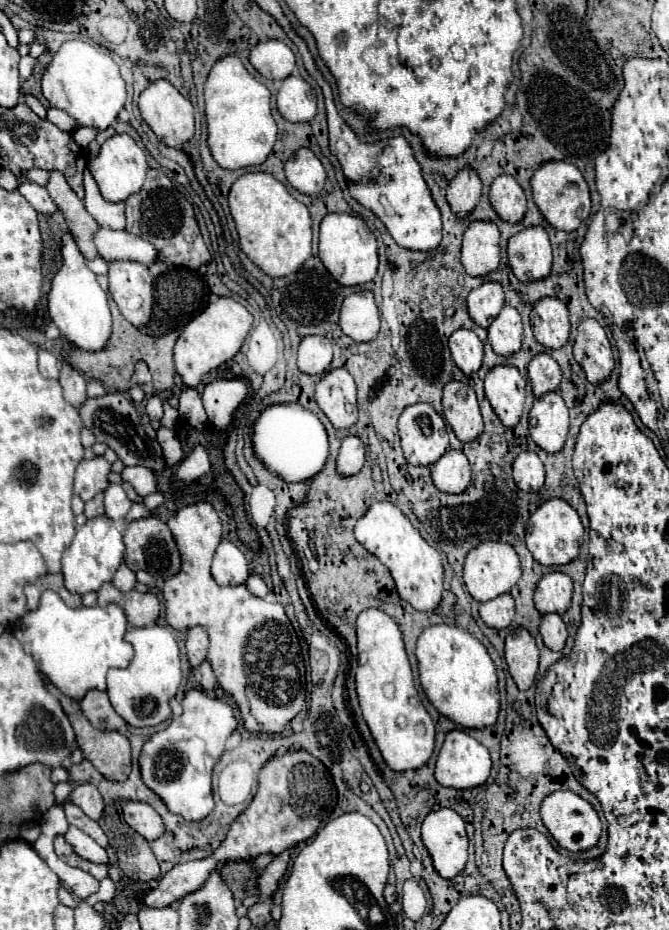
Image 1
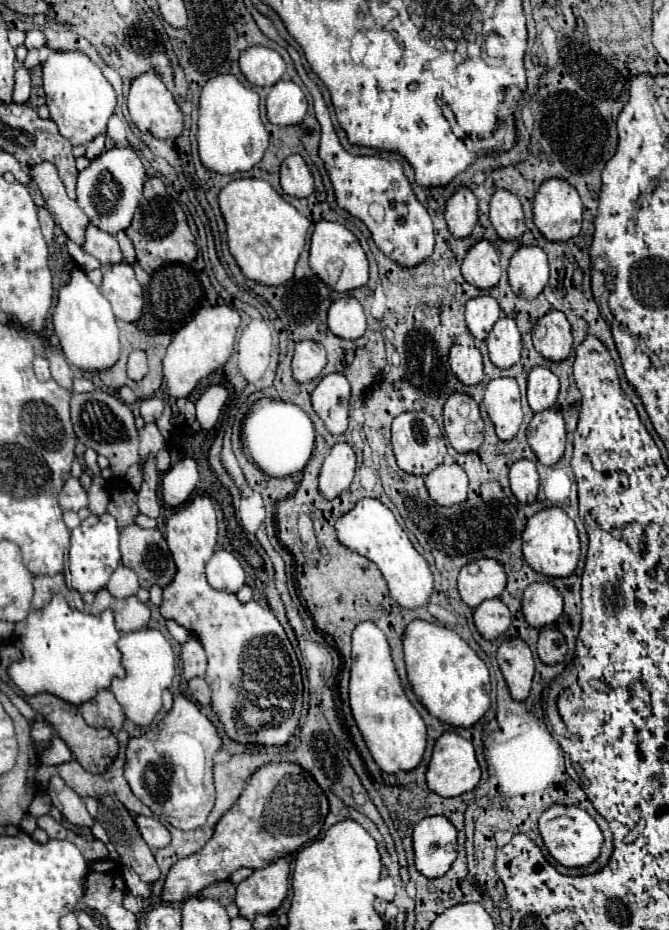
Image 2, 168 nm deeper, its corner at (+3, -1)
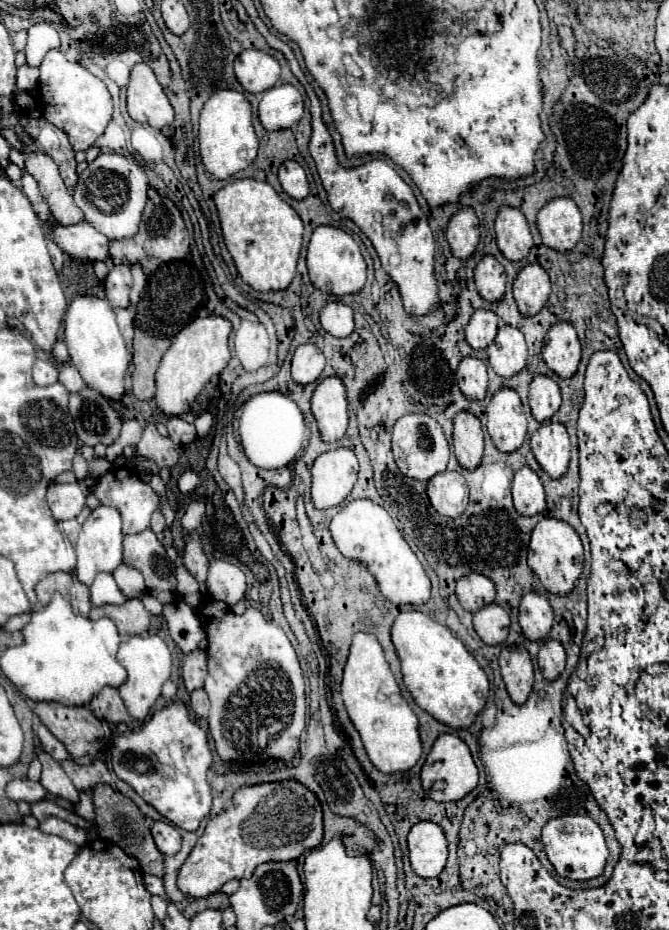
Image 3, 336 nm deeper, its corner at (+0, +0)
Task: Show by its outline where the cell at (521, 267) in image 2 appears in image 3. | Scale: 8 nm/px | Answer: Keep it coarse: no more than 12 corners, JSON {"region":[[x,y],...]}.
{"region":[[537,263],[513,281],[521,315],[537,315],[547,303],[551,281]]}

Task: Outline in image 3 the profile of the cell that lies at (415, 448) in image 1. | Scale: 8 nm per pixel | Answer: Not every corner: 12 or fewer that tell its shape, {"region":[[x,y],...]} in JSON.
{"region":[[427,415],[393,427],[397,467],[429,481],[447,469],[449,443]]}

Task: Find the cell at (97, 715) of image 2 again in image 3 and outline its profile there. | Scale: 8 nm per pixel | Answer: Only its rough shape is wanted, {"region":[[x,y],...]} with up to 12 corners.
{"region":[[105,687],[89,707],[99,719],[121,723],[129,713],[115,687]]}

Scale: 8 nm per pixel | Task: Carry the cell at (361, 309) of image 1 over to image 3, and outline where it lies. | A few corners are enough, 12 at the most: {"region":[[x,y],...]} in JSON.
{"region":[[331,301],[319,311],[319,323],[333,337],[355,329],[353,309]]}

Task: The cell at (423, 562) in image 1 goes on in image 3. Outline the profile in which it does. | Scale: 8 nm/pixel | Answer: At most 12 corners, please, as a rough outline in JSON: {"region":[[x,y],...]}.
{"region":[[371,499],[331,519],[395,605],[423,605],[431,583],[391,515]]}

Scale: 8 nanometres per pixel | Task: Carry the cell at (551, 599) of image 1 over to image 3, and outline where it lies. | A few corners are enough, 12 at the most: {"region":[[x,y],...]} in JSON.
{"region":[[527,593],[519,625],[529,641],[545,639],[553,609],[545,597]]}

